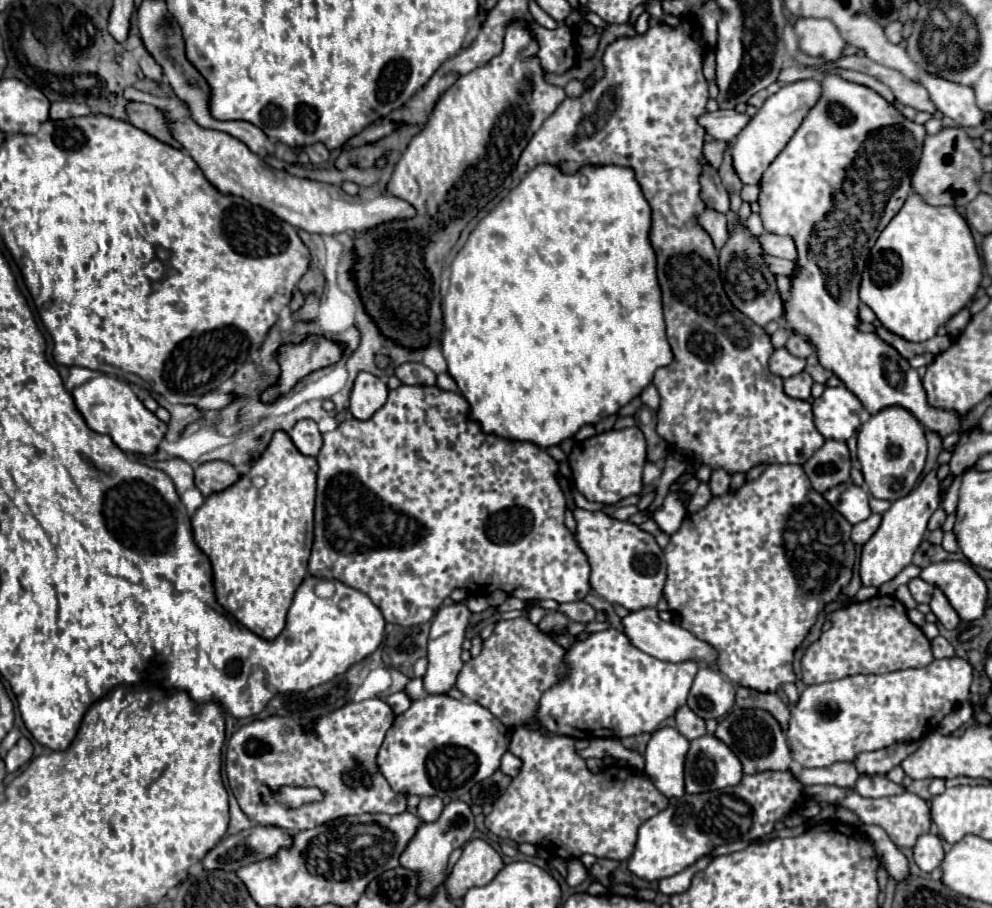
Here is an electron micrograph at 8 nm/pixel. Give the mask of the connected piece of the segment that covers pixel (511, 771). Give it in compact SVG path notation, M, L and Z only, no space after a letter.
M505 752L505 756L501 758L501 772L505 772L507 776L515 778L519 774L519 768L521 768L521 760L517 756L513 756L511 752Z

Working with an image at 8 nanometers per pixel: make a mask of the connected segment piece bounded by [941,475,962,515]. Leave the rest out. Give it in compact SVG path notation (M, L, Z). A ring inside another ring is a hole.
M962 475L956 476L954 478L945 498L941 501L941 507L948 515L955 513L956 511L959 498L959 490L961 486L961 479Z

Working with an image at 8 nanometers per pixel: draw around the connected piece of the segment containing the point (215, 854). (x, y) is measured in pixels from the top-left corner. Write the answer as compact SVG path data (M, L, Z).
M259 824L223 838L213 850L207 852L207 856L203 858L203 866L207 870L221 868L235 872L245 864L275 856L281 848L289 848L289 844L293 844L291 832L285 832L277 826Z

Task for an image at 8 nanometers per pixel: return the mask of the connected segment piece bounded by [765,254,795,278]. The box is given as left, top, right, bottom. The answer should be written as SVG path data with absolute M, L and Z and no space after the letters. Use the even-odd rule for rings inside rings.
M765 256L765 264L769 264L769 268L773 268L773 274L783 274L787 278L793 276L793 268L795 264L791 260L783 260L783 258L775 258L775 256Z

